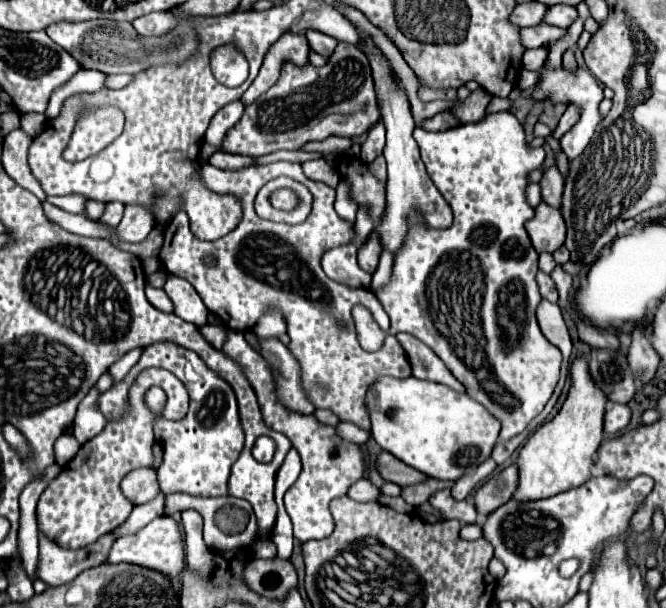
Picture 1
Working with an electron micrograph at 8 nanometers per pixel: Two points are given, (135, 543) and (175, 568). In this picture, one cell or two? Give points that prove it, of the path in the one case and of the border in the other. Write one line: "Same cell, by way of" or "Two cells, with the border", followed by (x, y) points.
Same cell, by way of (155, 560)

